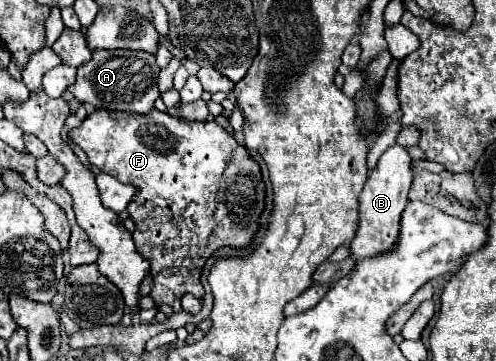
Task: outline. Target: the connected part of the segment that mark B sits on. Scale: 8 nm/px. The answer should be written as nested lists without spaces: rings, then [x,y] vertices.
[[[401,144],[389,146],[383,152],[383,156],[379,158],[377,168],[369,174],[369,180],[359,196],[361,220],[359,220],[359,230],[351,242],[351,256],[355,260],[361,260],[369,254],[381,254],[391,248],[393,240],[397,242],[399,220],[401,220],[401,214],[409,202],[407,194],[409,194],[411,180],[413,180],[413,160],[409,156],[409,152]]]

